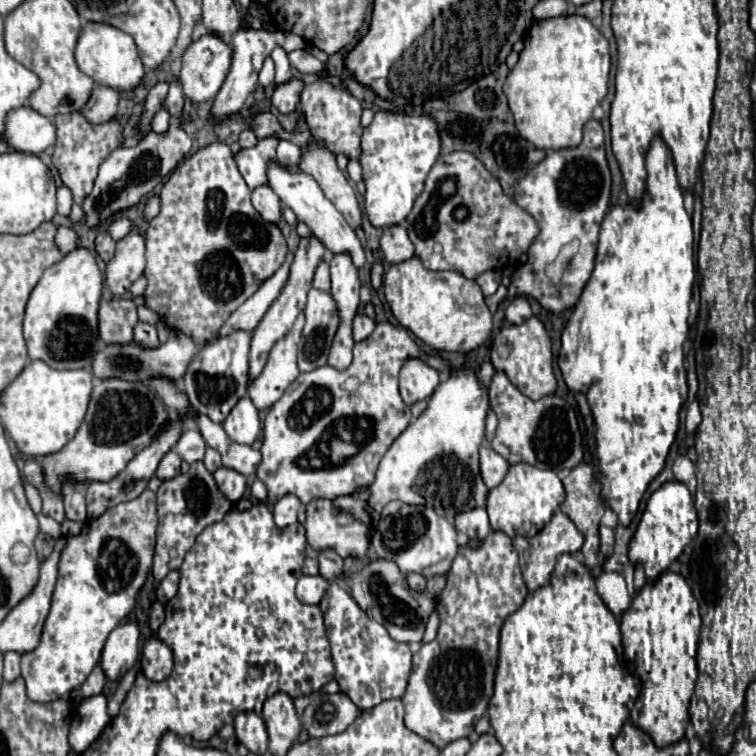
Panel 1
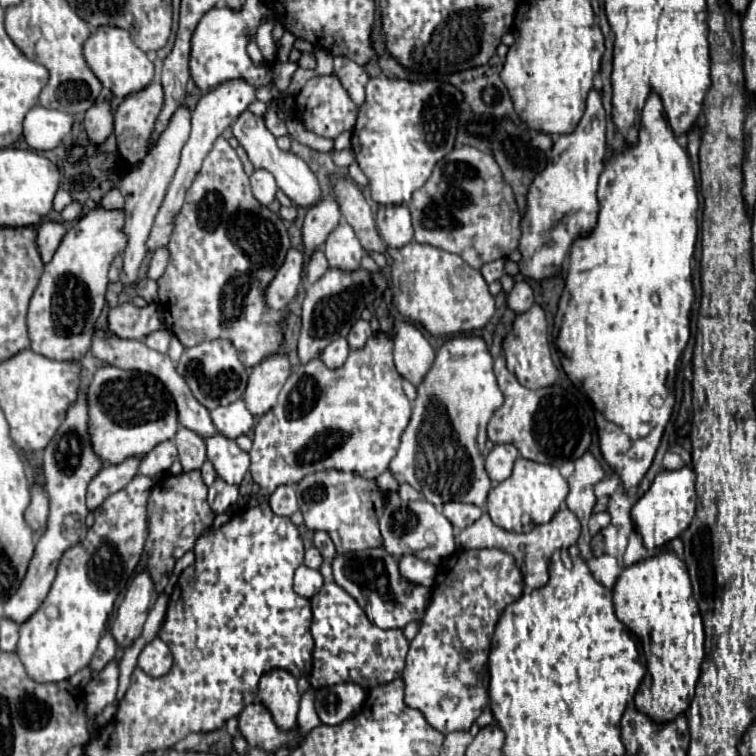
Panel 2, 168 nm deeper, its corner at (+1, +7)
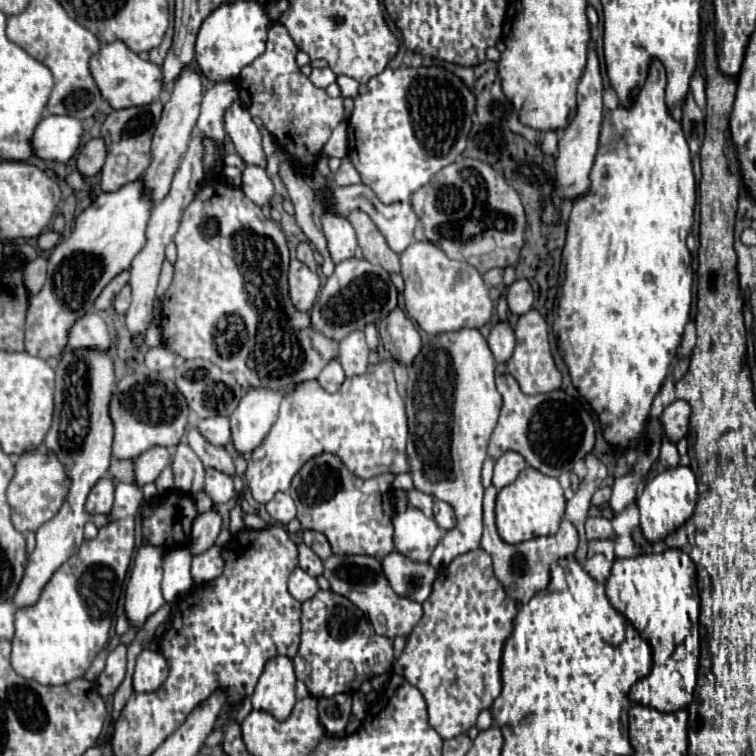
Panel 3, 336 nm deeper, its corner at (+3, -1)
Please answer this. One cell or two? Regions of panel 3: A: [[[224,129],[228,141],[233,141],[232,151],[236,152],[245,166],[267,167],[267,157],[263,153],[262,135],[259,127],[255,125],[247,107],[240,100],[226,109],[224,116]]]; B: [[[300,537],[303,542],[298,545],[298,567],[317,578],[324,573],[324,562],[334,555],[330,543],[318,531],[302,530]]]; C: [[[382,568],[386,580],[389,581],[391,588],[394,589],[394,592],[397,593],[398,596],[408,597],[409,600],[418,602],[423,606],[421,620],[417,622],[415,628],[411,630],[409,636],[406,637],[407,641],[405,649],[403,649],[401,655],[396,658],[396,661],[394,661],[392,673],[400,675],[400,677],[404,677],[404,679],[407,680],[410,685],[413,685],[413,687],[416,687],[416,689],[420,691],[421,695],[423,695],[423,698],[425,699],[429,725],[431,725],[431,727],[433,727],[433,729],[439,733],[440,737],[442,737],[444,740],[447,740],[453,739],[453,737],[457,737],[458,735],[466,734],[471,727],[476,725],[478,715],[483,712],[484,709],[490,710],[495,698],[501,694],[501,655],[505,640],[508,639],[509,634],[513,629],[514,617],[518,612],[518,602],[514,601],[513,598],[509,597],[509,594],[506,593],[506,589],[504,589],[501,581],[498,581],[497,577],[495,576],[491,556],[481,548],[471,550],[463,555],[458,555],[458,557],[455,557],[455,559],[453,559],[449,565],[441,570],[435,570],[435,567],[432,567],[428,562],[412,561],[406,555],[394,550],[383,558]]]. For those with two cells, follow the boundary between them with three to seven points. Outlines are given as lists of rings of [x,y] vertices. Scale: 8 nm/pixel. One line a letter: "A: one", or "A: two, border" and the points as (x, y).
A: one
B: two, border (302, 543), (306, 544), (323, 562)
C: two, border (438, 570), (431, 585), (431, 592), (422, 604)

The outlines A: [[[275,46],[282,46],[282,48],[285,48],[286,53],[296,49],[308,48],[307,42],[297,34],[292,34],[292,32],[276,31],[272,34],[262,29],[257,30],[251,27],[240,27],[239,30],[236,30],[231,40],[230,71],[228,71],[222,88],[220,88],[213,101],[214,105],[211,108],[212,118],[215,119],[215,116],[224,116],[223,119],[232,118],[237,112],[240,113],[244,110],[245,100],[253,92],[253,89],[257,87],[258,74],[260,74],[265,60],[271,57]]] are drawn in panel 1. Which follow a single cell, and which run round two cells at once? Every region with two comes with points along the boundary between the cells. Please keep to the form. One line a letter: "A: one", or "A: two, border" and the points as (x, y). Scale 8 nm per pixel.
A: one

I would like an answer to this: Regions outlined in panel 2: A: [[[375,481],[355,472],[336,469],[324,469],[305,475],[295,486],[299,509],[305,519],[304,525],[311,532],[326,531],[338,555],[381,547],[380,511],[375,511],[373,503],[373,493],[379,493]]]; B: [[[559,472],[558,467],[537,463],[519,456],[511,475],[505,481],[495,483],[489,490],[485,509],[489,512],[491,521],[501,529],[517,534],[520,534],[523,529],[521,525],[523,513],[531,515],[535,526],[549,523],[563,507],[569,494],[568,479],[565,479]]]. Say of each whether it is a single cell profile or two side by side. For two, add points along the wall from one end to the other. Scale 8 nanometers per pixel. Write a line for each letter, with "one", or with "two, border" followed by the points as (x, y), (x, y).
A: one
B: one

